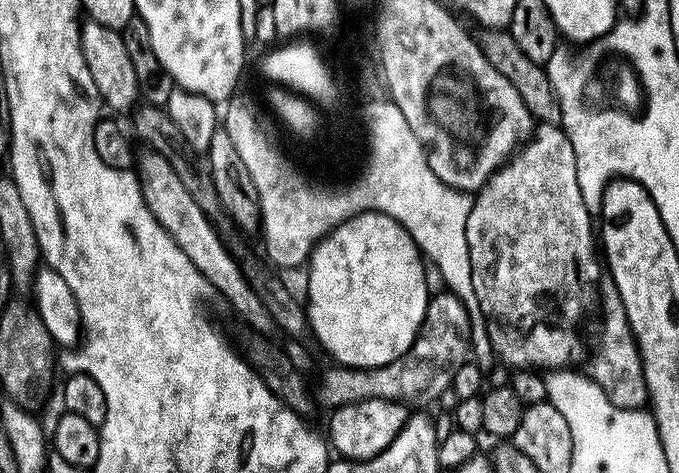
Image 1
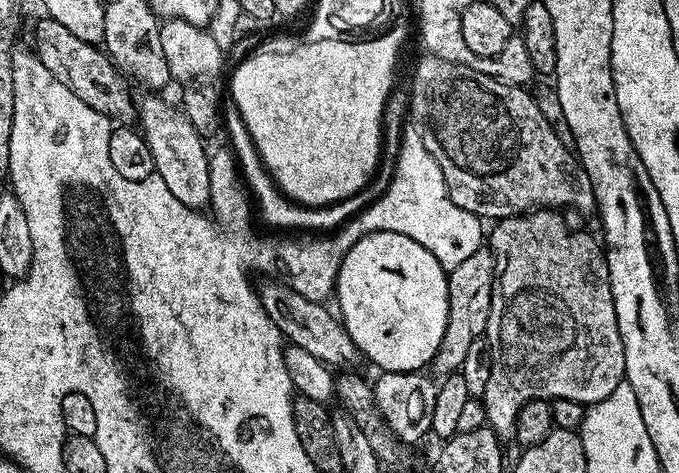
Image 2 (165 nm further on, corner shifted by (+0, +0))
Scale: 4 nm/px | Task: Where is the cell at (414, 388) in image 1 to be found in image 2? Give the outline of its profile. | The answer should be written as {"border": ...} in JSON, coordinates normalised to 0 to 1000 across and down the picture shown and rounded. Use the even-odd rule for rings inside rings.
{"border":[[[708,520],[703,533],[692,537],[692,545],[686,545],[686,554],[679,554],[660,575],[657,706],[633,772],[635,784],[644,797],[660,795],[664,786],[666,793],[676,789],[680,765],[686,765],[686,746],[692,742],[692,732],[698,732],[698,723],[717,704],[728,594],[730,548],[725,543],[725,526],[719,520]]]}

